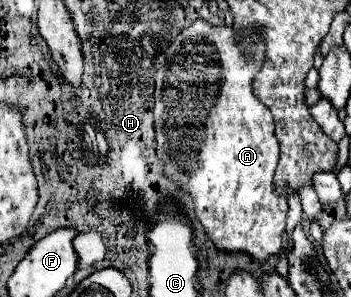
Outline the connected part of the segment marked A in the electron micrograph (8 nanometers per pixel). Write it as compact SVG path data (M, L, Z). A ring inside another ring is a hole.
M195 20L189 28L185 28L165 50L165 66L159 68L155 72L155 106L153 106L153 118L155 118L155 140L157 140L157 158L165 164L163 174L167 178L171 178L175 182L175 186L183 192L187 192L193 198L193 206L195 206L195 216L201 222L201 226L205 228L207 238L213 242L213 246L219 252L245 252L249 254L253 260L263 262L269 256L275 256L283 250L283 232L285 232L285 212L287 212L287 200L283 196L275 194L275 184L273 184L273 174L277 168L277 160L279 160L279 148L277 148L277 138L273 134L273 120L271 120L271 112L267 112L267 106L263 106L259 102L259 98L251 92L251 80L255 78L255 72L261 68L263 62L263 42L255 36L249 38L245 36L241 44L233 42L233 28L227 26L211 26L203 20ZM241 46L247 46L251 50L251 56L243 56L241 54Z

